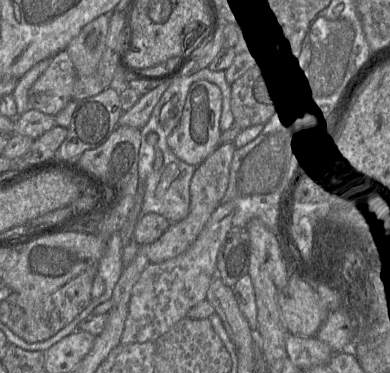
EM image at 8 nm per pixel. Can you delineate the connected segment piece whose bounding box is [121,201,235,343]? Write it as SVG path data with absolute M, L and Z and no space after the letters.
M221 201L192 246L184 253L163 261L149 263L132 289L128 315L121 336L122 343L143 343L155 341L188 311L207 299L212 277L217 273L217 256L233 227L235 204Z

